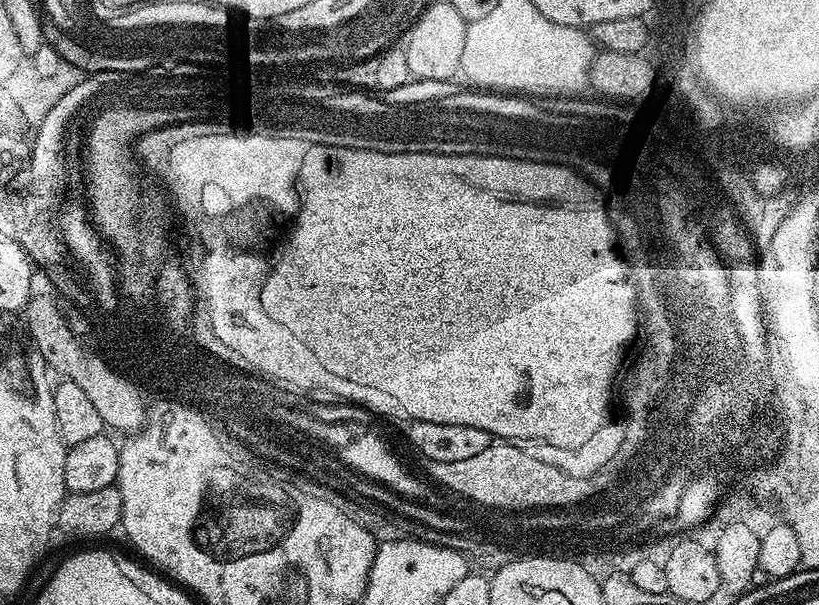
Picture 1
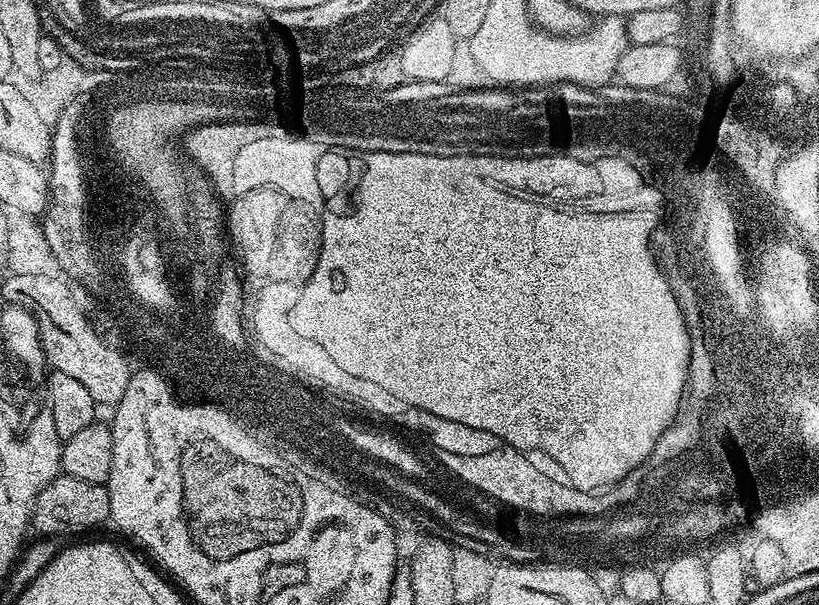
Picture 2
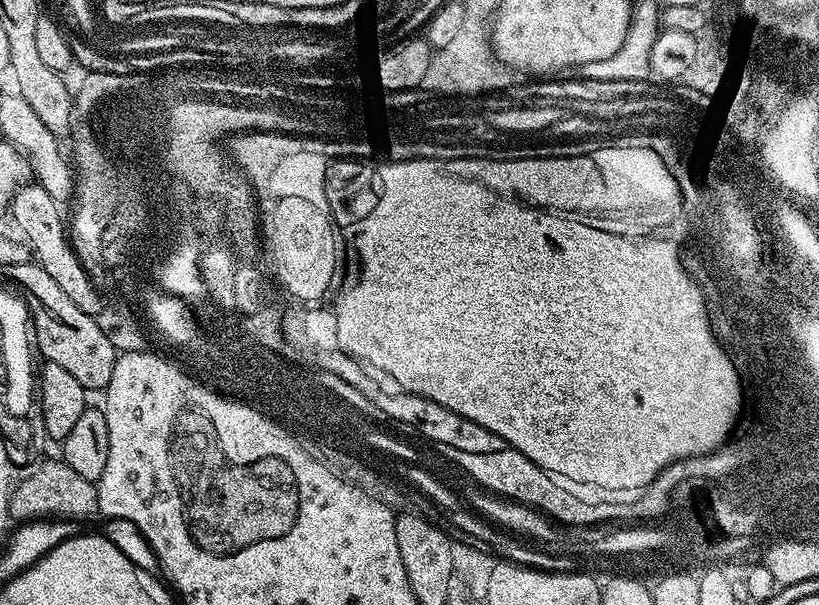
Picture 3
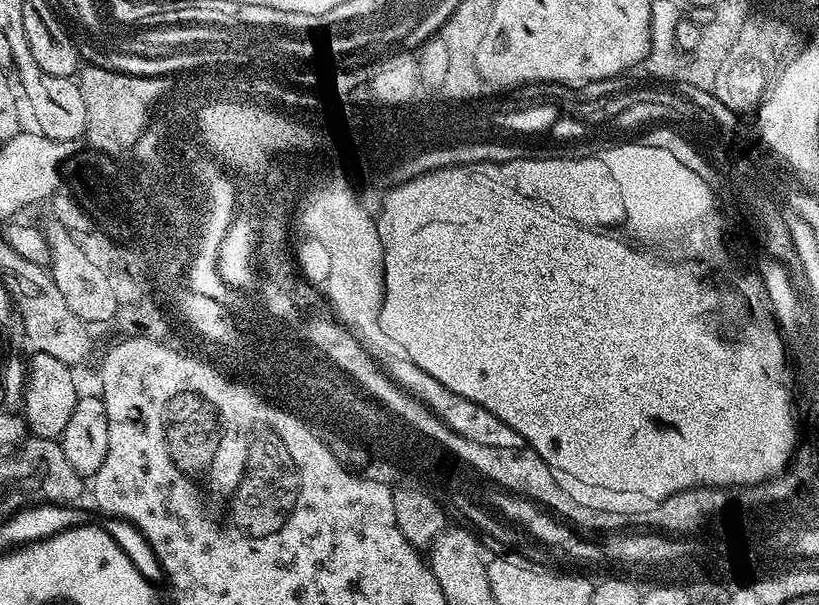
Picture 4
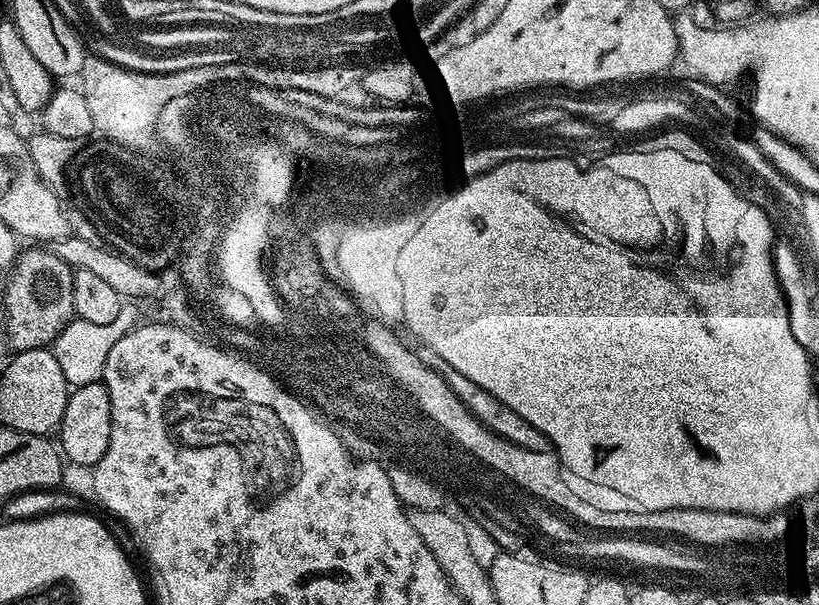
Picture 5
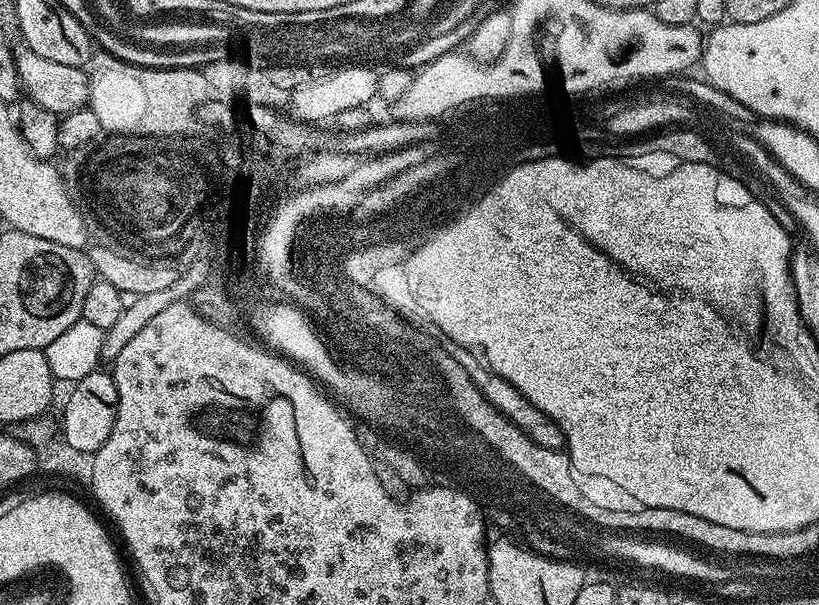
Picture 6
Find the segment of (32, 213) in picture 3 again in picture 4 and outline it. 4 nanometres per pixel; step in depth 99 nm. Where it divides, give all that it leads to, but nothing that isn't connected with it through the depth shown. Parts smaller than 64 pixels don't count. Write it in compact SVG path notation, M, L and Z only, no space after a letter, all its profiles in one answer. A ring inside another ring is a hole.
M49 219L48 225L43 225L44 237L48 240L48 245L52 248L52 258L50 261L50 275L54 286L62 293L63 300L69 304L70 311L78 314L82 322L89 326L104 324L115 321L118 310L117 298L112 291L112 284L106 276L105 265L95 264L90 257L84 253L81 242L75 235L64 228L59 219Z

